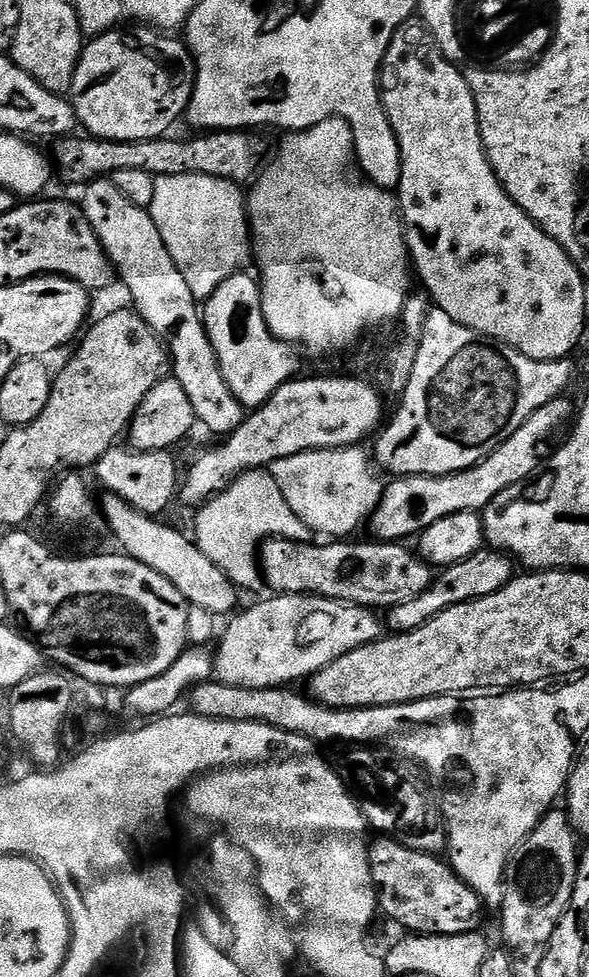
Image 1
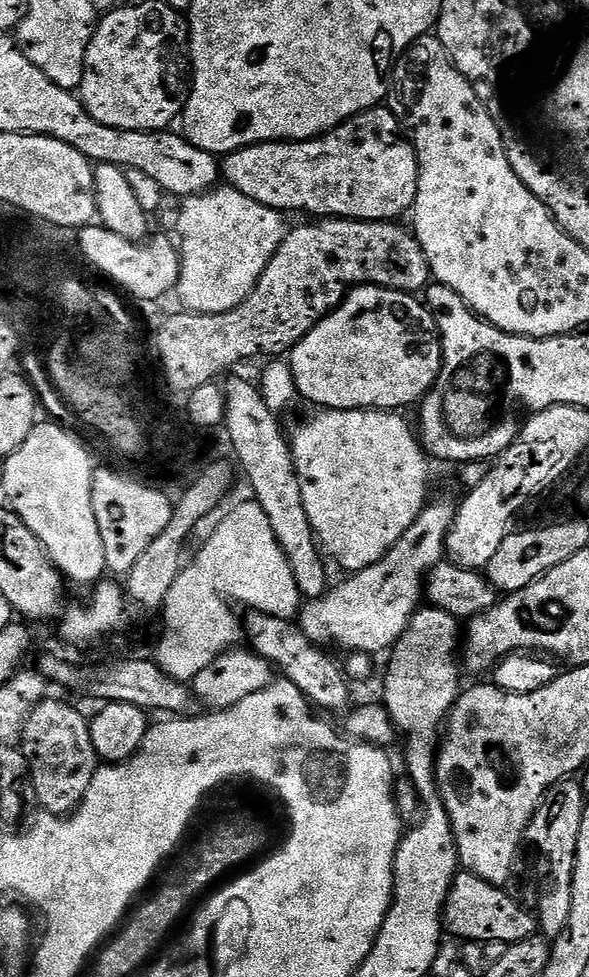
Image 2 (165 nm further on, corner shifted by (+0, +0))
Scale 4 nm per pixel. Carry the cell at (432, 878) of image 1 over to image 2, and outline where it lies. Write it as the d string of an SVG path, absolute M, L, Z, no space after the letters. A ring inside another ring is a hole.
M463 870L457 871L456 878L455 878L455 880L452 881L452 888L448 892L448 900L445 901L445 903L444 903L444 911L442 913L443 931L445 933L447 933L447 935L449 932L450 935L457 936L457 938L460 940L468 940L468 941L464 941L464 942L471 942L473 945L476 945L476 946L483 946L483 945L486 945L486 944L492 943L492 942L504 942L508 945L517 944L518 942L522 942L526 938L530 938L531 936L537 935L538 921L537 921L535 915L533 915L533 913L531 911L529 911L529 909L527 912L527 910L524 909L523 906L520 905L519 902L516 901L515 898L512 897L510 893L504 892L504 891L508 891L508 890L505 890L499 884L491 884L490 882L486 882L482 878L478 878L477 876L474 875L473 872L466 872Z

